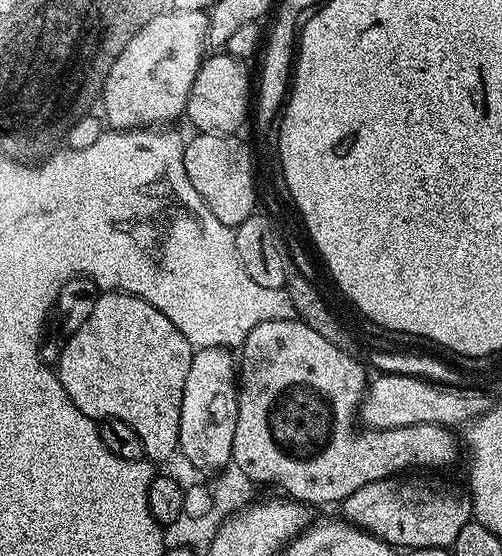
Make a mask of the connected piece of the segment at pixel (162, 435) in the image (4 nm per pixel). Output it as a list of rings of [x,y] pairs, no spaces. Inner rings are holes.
[[[104,291],[82,327],[66,340],[54,372],[74,407],[93,419],[122,419],[142,439],[145,458],[153,463],[177,456],[182,391],[194,352],[186,335],[146,299]]]

